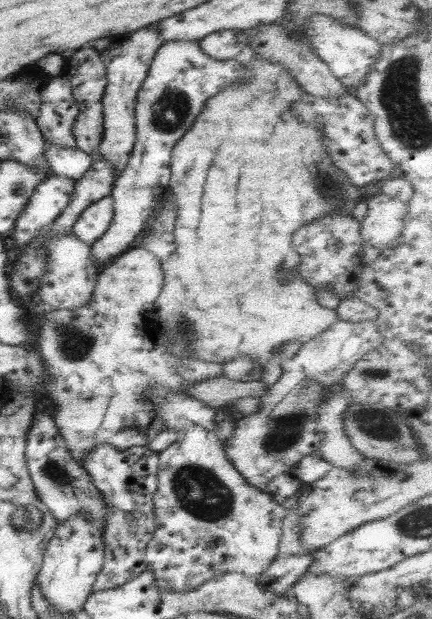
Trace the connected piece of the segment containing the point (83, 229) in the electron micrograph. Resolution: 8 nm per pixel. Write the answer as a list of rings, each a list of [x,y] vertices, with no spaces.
[[[107,196],[89,205],[74,223],[73,234],[90,244],[100,239],[112,221],[113,202],[112,197]]]

